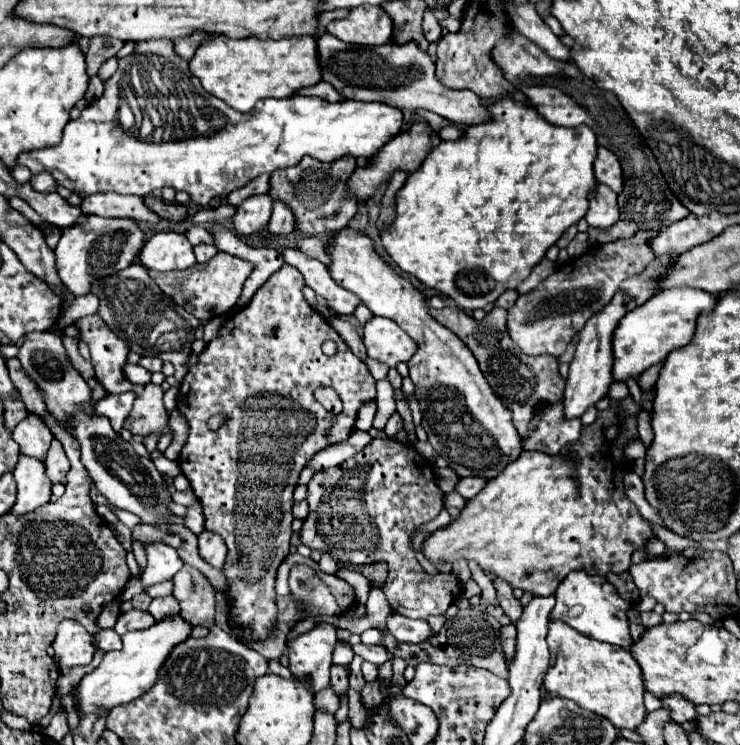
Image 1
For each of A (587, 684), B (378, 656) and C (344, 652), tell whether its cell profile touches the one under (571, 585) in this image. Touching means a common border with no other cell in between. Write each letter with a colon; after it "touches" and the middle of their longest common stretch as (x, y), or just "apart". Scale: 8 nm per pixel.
A: touches (589, 637)
B: apart
C: apart

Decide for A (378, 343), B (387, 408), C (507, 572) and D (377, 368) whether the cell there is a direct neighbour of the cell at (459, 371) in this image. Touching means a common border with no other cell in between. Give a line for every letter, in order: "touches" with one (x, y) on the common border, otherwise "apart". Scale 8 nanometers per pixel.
A: touches (404, 330)
B: apart
C: touches (507, 466)
D: apart

